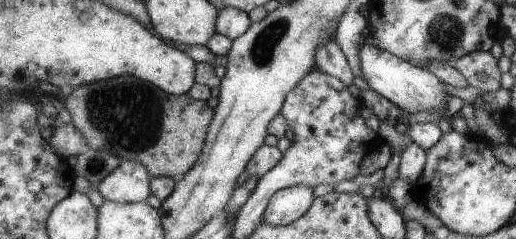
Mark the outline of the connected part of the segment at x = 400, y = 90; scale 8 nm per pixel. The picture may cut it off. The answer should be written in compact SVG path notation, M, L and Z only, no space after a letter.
M364 45L358 53L360 69L364 80L372 90L386 97L395 106L406 113L422 111L438 111L444 109L448 102L446 85L438 76L432 74L424 67L416 66L410 61L381 49L378 46Z

